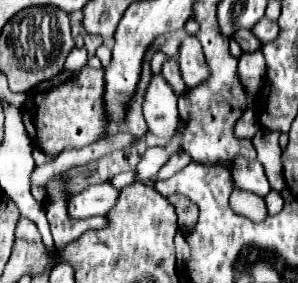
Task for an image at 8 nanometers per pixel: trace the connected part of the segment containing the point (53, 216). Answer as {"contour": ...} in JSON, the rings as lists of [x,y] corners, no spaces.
{"contour":[[[56,177],[48,183],[50,205],[48,205],[46,217],[48,217],[48,223],[50,223],[50,231],[52,231],[56,249],[64,249],[68,243],[76,241],[88,229],[102,227],[102,217],[90,217],[90,219],[76,221],[68,215],[68,211],[66,211],[68,199],[62,191],[64,183],[66,183],[66,179],[62,179],[62,177]]]}

